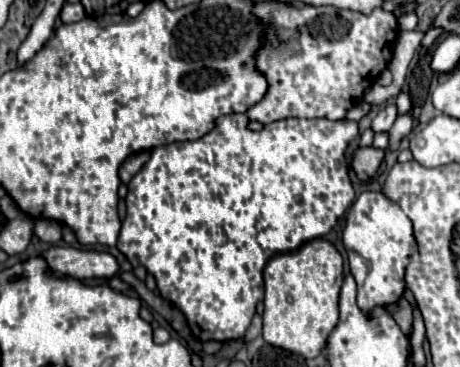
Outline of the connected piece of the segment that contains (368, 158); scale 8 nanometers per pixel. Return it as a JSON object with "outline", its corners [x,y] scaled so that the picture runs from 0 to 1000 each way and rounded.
{"outline":[[[778,401],[765,417],[765,455],[778,471],[778,482],[787,493],[800,493],[817,477],[826,444],[835,433],[835,406],[817,406],[817,401]]]}

